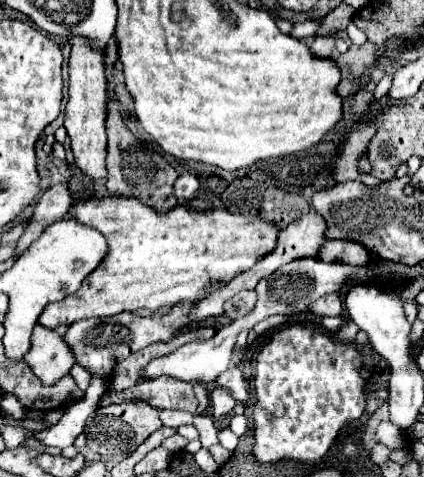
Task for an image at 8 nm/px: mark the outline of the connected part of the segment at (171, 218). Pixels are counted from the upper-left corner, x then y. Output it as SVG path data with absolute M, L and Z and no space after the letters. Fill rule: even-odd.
M126 197L80 199L68 209L68 215L76 217L82 225L98 229L108 243L108 253L104 261L92 271L92 275L86 277L86 281L76 293L64 297L58 303L46 305L38 323L50 329L68 327L88 317L110 317L124 311L136 311L140 307L146 307L152 313L156 313L156 311L170 311L172 307L184 301L196 303L208 297L210 293L208 283L228 285L234 277L252 269L262 257L272 253L280 231L276 223L270 223L262 217L244 217L240 213L236 215L226 209L194 211L184 205L176 205L172 207L172 211L156 213L156 209L148 209L148 205L140 203L138 199L126 199Z

